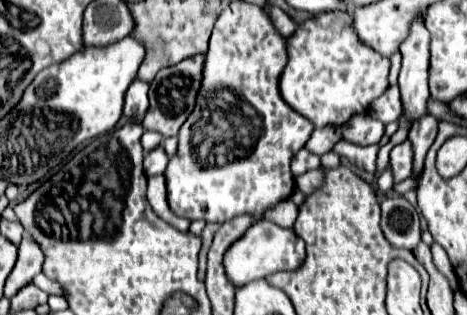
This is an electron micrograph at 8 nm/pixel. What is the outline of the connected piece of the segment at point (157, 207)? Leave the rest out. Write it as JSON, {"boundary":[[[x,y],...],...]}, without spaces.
{"boundary":[[[164,175],[153,176],[149,178],[149,188],[147,188],[146,194],[149,204],[153,206],[153,210],[159,214],[161,220],[165,220],[167,224],[175,226],[177,230],[187,230],[189,228],[189,222],[185,218],[179,218],[171,212],[169,204],[167,204],[167,190],[165,190],[165,177]]]}

